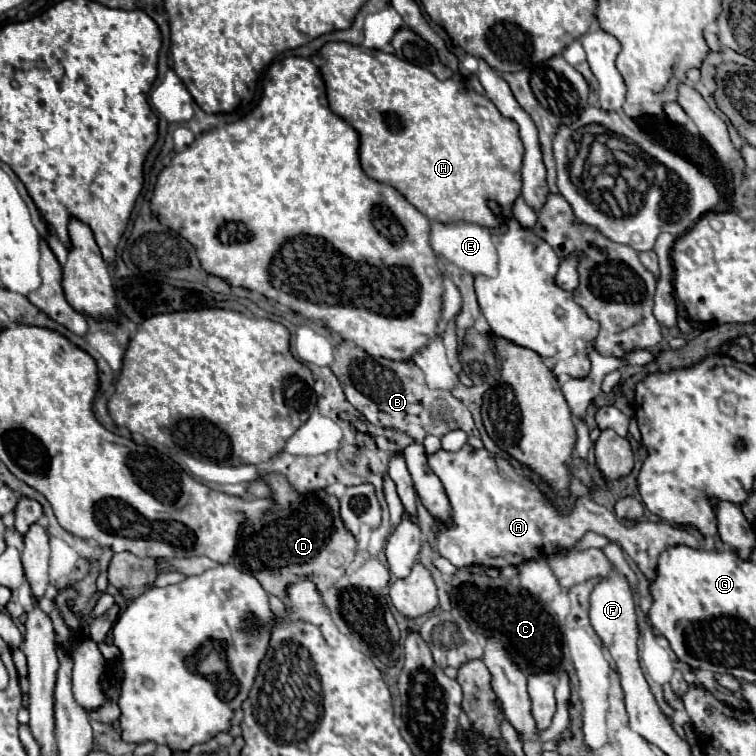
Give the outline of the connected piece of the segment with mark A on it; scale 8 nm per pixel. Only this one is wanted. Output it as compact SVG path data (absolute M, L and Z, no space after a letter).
M465 444L457 452L439 450L437 454L429 456L429 468L443 482L443 488L453 508L453 526L439 530L435 548L457 568L467 568L475 564L485 568L519 566L525 560L547 558L559 550L567 550L585 532L593 530L619 544L627 552L627 556L639 566L645 578L653 582L657 576L657 560L661 552L673 546L701 548L701 542L685 528L673 526L669 522L647 520L625 526L605 506L587 498L579 498L573 512L569 512L567 516L559 516L557 510L545 500L545 496L529 478L513 474L513 478L505 480L499 474L495 458L489 456L485 448L475 450Z

